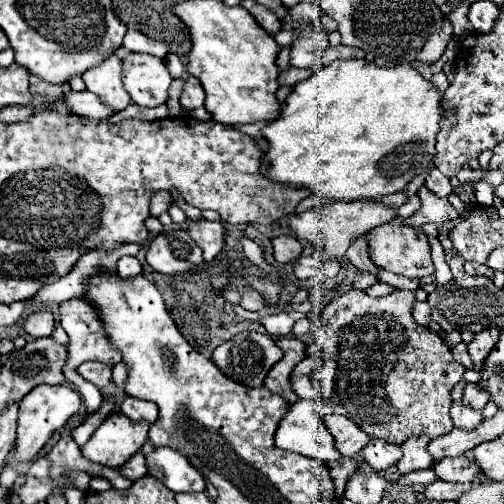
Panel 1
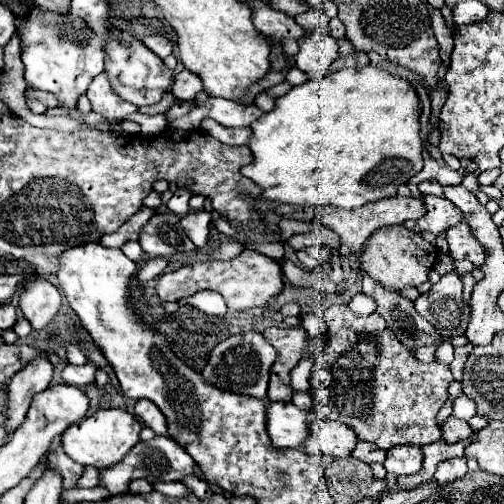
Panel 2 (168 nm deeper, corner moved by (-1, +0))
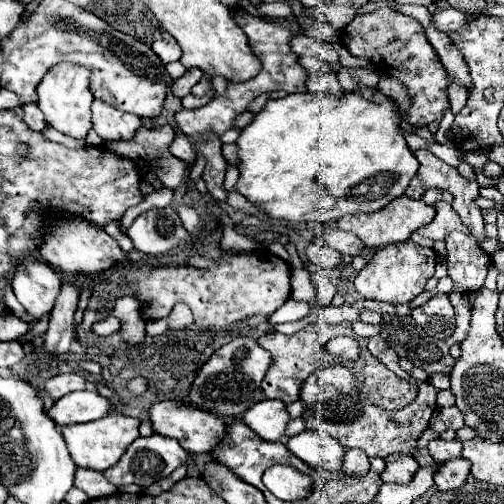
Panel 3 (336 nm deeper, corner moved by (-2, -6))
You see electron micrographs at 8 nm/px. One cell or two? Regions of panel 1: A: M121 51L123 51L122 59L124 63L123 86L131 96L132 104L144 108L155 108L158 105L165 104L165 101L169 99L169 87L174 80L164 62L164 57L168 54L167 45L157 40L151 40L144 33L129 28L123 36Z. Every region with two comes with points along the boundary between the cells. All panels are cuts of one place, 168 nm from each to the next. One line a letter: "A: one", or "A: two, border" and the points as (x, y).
A: two, border (123, 53), (143, 52), (163, 60)

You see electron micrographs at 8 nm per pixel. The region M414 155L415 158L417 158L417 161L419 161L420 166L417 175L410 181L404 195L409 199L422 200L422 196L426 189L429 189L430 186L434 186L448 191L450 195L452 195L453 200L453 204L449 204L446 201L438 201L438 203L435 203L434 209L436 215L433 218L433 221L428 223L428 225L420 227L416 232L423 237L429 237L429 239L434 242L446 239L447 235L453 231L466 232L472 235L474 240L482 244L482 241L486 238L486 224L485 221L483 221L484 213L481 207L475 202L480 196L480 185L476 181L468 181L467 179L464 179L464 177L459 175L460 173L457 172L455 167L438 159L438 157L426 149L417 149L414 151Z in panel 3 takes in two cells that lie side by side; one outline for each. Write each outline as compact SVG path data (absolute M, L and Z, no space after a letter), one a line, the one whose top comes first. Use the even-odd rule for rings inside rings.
M417 149L414 151L414 155L415 158L417 158L417 161L419 161L420 166L417 171L417 175L413 177L412 181L410 181L404 195L409 199L422 200L423 194L426 189L430 188L430 186L440 187L440 189L448 191L450 195L452 195L454 210L459 217L461 217L463 225L467 227L467 233L472 235L472 238L474 238L478 243L482 244L482 241L486 238L486 224L485 221L483 221L484 213L481 207L479 207L475 202L475 200L480 196L480 185L476 181L468 181L467 179L464 179L464 177L459 175L460 173L457 172L455 167L452 167L441 159L438 159L438 157L426 149Z
M438 201L434 204L436 215L431 223L420 227L417 233L423 237L429 237L434 242L444 240L453 231L468 232L467 227L461 222L461 217L454 210L453 204L446 201Z

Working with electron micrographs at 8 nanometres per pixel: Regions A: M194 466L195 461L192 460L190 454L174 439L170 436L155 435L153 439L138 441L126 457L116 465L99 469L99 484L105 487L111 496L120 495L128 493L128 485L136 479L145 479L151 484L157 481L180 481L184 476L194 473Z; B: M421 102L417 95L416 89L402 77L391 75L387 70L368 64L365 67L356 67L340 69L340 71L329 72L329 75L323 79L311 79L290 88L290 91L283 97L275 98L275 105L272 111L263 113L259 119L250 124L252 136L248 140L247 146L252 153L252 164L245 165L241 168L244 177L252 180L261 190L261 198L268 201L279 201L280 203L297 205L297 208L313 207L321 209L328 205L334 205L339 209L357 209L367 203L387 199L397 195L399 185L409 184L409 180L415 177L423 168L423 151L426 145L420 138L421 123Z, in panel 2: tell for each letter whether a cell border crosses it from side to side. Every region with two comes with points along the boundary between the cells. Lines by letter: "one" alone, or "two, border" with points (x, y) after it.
A: one
B: one

